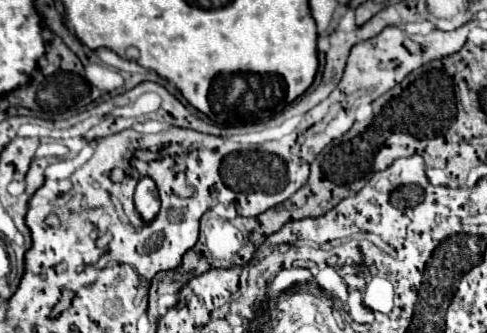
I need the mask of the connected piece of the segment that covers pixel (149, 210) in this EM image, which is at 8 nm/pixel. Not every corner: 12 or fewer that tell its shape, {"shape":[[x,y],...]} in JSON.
{"shape":[[150,177],[136,185],[134,203],[148,223],[160,209],[158,187]]}

